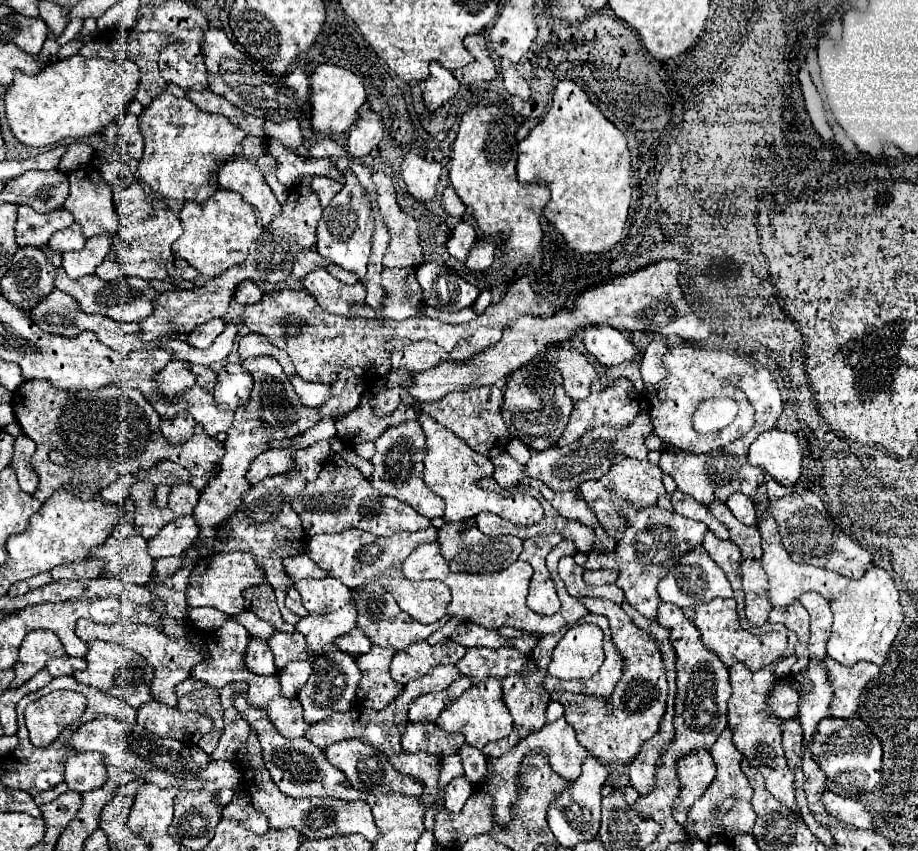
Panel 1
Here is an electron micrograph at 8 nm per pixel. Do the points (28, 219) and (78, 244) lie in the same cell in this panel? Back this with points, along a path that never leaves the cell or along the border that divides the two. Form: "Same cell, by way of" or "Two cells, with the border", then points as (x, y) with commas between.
Two cells, with the border (48, 245), (48, 242), (50, 241), (50, 238), (52, 237), (52, 234), (54, 234), (54, 232), (71, 226), (72, 224), (74, 224), (75, 221)

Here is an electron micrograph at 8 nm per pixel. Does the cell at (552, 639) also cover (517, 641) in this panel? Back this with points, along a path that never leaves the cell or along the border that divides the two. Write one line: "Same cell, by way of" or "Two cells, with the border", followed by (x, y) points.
Two cells, with the border (530, 656), (531, 651), (534, 649), (534, 646), (538, 643), (538, 640), (540, 639), (540, 635)

